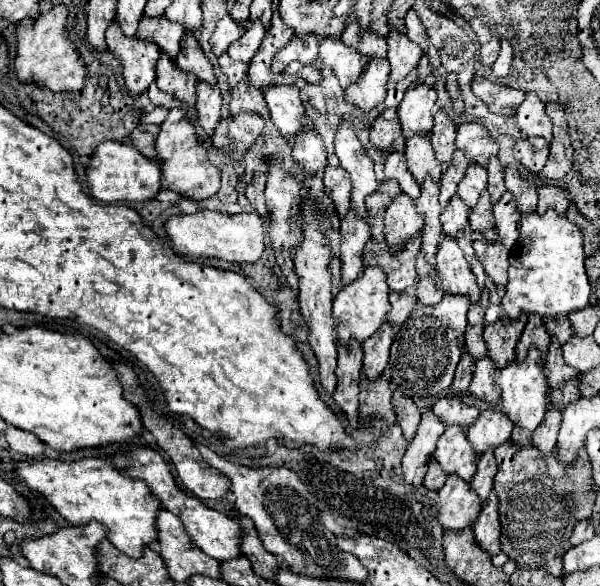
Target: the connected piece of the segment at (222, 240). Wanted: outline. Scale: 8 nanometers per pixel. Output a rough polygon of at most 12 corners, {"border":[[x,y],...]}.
{"border":[[198,210],[164,224],[178,254],[256,262],[258,214]]}

